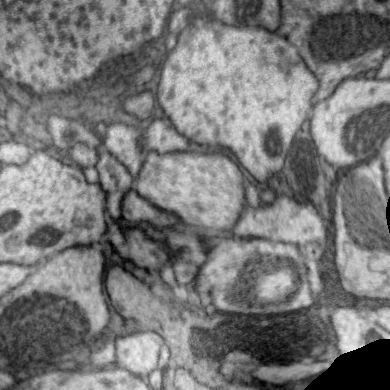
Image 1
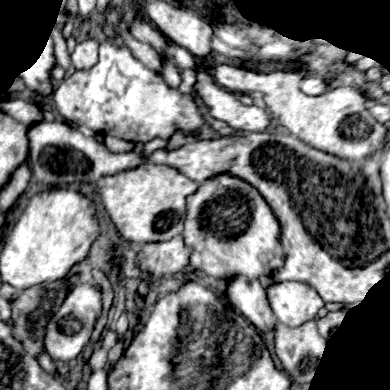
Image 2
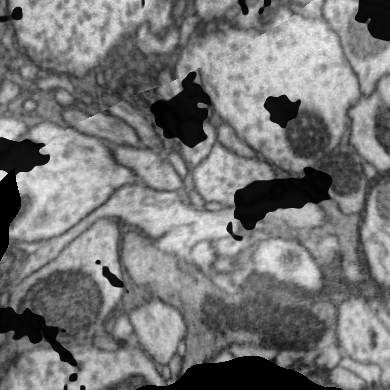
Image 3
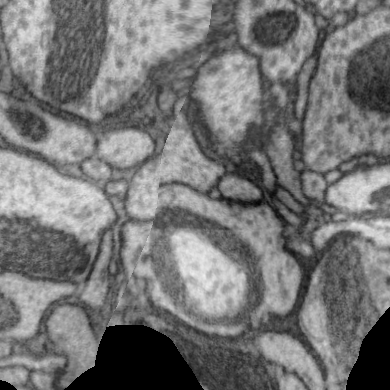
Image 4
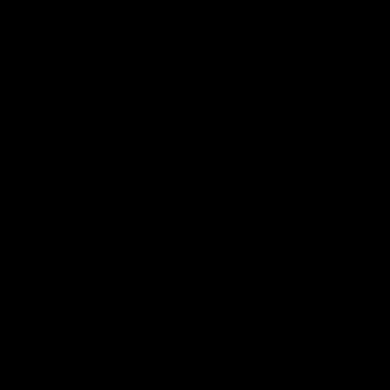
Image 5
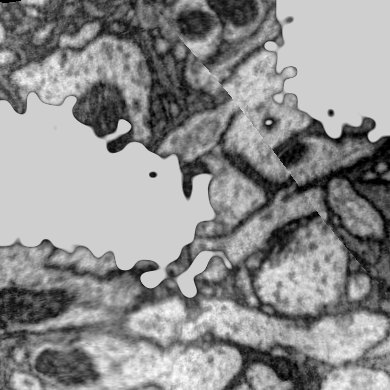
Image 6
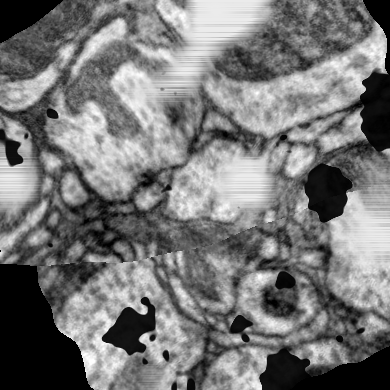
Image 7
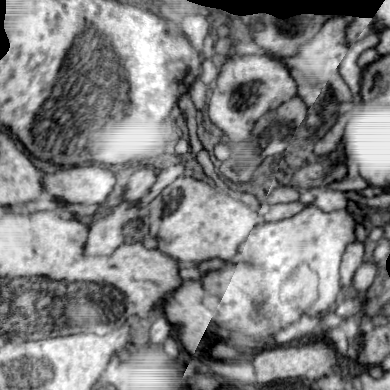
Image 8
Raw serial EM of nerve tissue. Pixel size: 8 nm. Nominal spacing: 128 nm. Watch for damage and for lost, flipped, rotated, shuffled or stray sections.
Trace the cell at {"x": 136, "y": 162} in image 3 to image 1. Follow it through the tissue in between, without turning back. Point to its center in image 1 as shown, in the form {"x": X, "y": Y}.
{"x": 135, "y": 209}

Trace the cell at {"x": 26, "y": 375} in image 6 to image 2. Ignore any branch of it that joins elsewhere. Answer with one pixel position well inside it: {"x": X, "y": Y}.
{"x": 383, "y": 112}

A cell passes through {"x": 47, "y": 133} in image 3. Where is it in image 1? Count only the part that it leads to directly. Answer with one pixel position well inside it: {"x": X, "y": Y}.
{"x": 85, "y": 157}

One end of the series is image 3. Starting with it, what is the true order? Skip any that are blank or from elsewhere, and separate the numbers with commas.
3, 1, 4, 7, 8, 2, 6

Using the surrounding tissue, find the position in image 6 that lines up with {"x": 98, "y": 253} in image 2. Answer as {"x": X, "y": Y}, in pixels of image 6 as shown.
{"x": 242, "y": 126}

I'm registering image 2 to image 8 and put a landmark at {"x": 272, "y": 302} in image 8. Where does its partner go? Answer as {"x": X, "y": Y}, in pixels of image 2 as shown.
{"x": 152, "y": 80}

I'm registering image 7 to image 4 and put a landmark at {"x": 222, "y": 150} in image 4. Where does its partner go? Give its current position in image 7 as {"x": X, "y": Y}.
{"x": 185, "y": 216}

